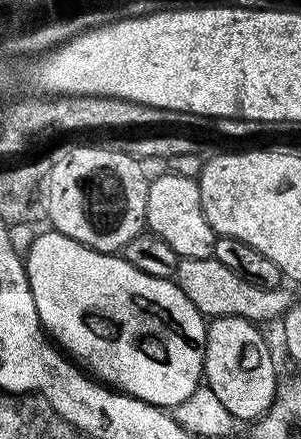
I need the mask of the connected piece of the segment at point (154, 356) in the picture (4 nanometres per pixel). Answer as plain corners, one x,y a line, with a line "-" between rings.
43,231
38,232
30,245
29,251
25,253
23,257
25,274
29,276
31,295
35,299
35,311
39,311
39,319
42,325
45,326
46,334
48,334
82,370
88,371
94,378
108,383
112,388
122,393
128,393
129,396
139,399
140,401
145,401
149,405
174,407
179,403
183,403
203,381
203,374
205,372
205,327
207,318
197,310
195,303
191,303
191,299
187,299
187,295
183,295
183,291
177,286
176,280
170,278
155,278
153,275
145,274
143,271
137,270
131,263
125,261
125,258
121,255
100,253
94,249
87,248
83,243
79,243
67,235
56,231
48,232
49,233
43,233

